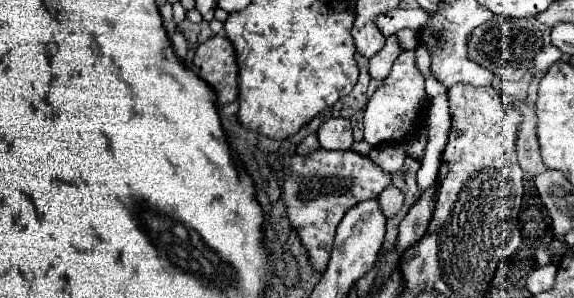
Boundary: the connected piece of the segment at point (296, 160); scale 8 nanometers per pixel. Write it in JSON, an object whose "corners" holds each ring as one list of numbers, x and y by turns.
{"corners":[[319,149,311,155,281,155,271,157,271,163,281,171,281,189,285,193,285,205,293,229,299,233,305,249,309,251,311,263,317,271,325,271,333,237,343,215,359,201,379,195,389,183,391,175,375,165,369,157,355,151,325,151]]}

